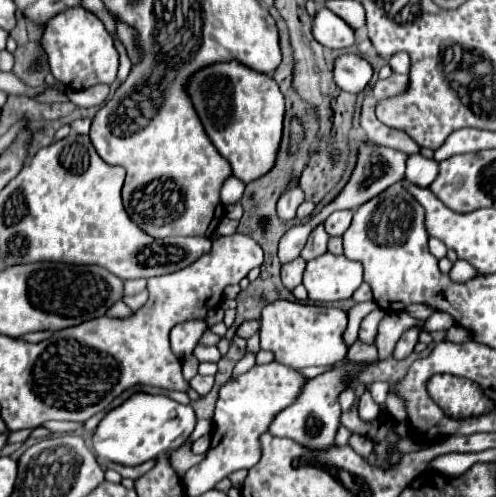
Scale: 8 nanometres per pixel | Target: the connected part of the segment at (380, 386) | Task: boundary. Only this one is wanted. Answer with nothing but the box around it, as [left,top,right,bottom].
[369,382,389,404]

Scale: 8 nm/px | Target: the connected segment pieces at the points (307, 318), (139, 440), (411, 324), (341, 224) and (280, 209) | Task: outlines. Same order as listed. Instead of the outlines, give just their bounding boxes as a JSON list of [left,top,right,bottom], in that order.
[[261,300,347,368],[93,394,195,466],[377,312,425,360],[325,210,353,236],[277,186,303,222]]

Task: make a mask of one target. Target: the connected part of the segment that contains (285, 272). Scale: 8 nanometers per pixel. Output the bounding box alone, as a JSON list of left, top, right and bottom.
[281,258,307,290]

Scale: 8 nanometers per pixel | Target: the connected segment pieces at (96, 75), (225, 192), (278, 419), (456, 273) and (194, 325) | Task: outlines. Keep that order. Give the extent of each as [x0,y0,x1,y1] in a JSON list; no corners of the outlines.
[[43,8,119,90],[221,176,245,204],[267,368,349,450],[449,260,479,282],[171,320,207,360]]

